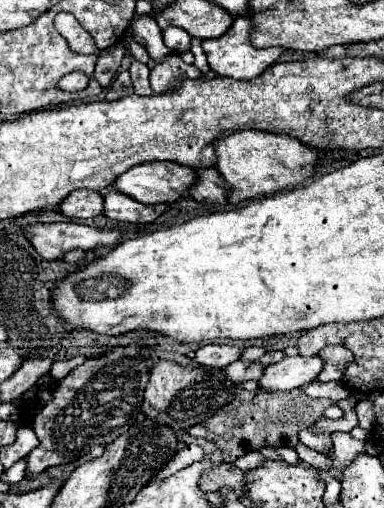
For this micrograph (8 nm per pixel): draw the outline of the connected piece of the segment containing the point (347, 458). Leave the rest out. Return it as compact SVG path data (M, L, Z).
M334 433L332 435L334 441L334 457L332 457L332 469L342 473L346 465L350 465L358 455L366 453L364 441L356 441L352 439L350 433Z

